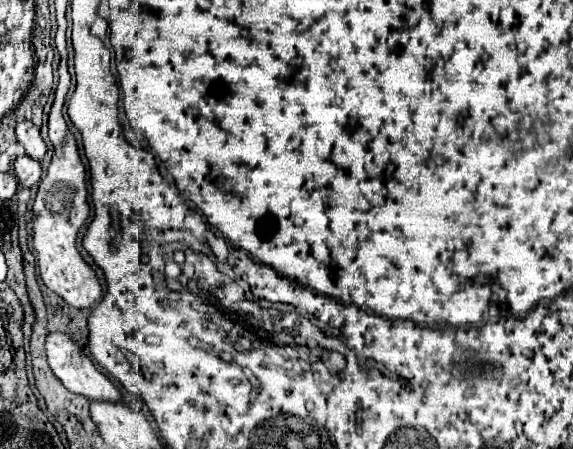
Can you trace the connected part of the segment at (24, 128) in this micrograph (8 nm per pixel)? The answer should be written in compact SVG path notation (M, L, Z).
M18 122L16 138L22 144L26 156L30 156L30 158L34 158L38 162L44 158L48 148L46 148L46 144L44 144L44 140L40 136L40 130L32 122Z

